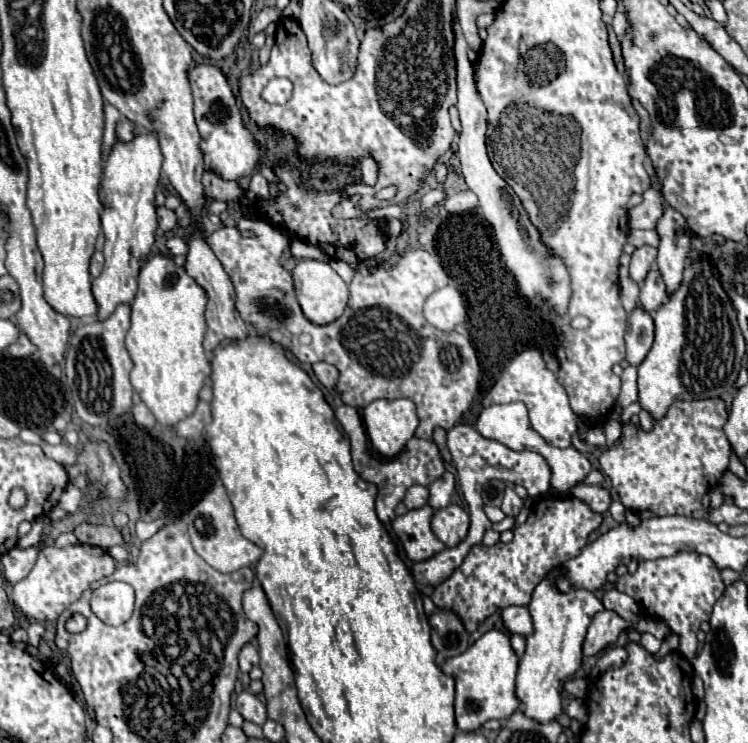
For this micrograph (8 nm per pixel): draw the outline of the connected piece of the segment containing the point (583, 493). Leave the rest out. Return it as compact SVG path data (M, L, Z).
M574 486L570 492L566 492L562 496L576 496L578 500L586 502L592 512L598 512L598 514L606 512L612 502L608 490L604 490L600 486Z

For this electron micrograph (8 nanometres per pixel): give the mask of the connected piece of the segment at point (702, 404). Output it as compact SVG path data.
M708 398L708 400L676 400L664 418L654 422L652 430L642 430L640 424L626 422L622 426L622 436L610 446L604 448L600 454L600 468L602 472L612 480L612 486L616 488L620 502L638 514L650 512L654 516L670 516L670 514L682 514L682 516L704 516L702 496L712 490L724 472L728 470L728 458L730 458L730 442L724 434L728 412L722 398Z

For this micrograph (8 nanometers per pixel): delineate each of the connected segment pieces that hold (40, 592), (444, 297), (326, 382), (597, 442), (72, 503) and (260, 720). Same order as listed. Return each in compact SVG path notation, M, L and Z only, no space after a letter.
M74 544L66 548L54 548L54 546L44 546L40 548L40 556L30 570L30 574L16 582L12 586L12 602L14 606L32 622L54 622L60 612L76 602L80 594L96 580L106 578L114 572L116 562L114 558L98 548L98 546L88 546L88 544Z
M446 286L426 300L424 316L438 330L452 332L458 324L468 320L468 302L460 290Z
M316 362L316 364L312 364L312 370L314 370L314 374L316 374L316 378L320 380L322 386L334 388L334 384L338 380L338 370L332 364L328 364L328 362Z
M588 428L588 434L586 434L584 442L590 444L590 446L604 446L606 438L604 438L604 432L600 428Z
M70 482L70 484L64 488L58 506L64 508L68 514L74 514L74 512L80 508L80 502L82 502L82 492Z
M242 692L236 698L236 708L244 720L262 726L266 722L266 706L250 692Z

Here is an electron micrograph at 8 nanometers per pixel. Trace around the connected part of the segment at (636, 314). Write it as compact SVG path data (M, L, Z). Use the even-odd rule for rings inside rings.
M634 308L628 316L628 330L626 330L626 362L638 366L654 342L654 322L644 308Z

